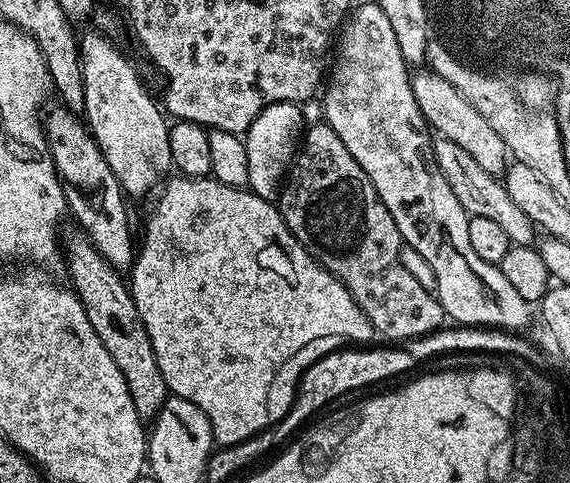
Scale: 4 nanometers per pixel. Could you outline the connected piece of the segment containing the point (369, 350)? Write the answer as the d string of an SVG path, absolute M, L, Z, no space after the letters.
M381 345L385 347L341 347L319 359L313 365L309 366L303 372L297 384L294 401L288 413L280 420L280 422L272 428L272 439L275 443L286 442L295 432L293 432L301 423L305 422L309 417L313 416L317 411L321 410L331 401L357 389L367 387L373 383L401 375L417 365L417 360L405 347L395 345Z

